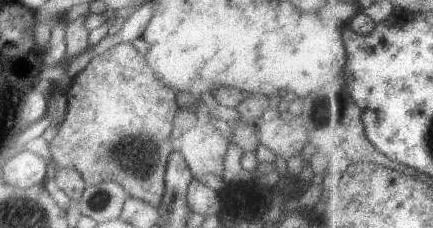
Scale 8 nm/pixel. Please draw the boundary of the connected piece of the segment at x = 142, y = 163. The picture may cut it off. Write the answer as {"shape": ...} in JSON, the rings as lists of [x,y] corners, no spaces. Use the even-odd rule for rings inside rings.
{"shape":[[[131,42],[110,47],[108,51],[92,57],[84,69],[72,77],[64,95],[67,98],[65,118],[57,126],[56,135],[48,142],[50,159],[56,168],[75,169],[86,186],[116,182],[128,196],[158,208],[164,195],[166,161],[175,147],[168,135],[179,107],[174,101],[174,91],[156,79],[145,55],[138,52]]]}

